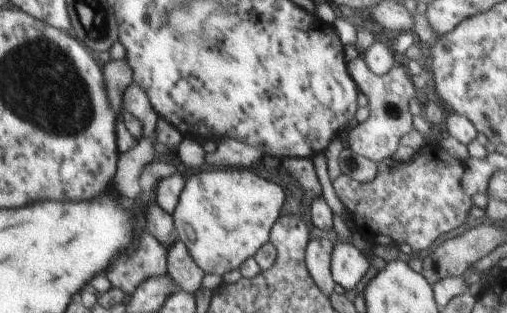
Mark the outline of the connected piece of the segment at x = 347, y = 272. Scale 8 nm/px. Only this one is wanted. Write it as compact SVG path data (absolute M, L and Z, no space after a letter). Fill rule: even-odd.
M337 242L330 257L330 270L338 290L347 292L355 289L370 264L363 252L353 244Z

